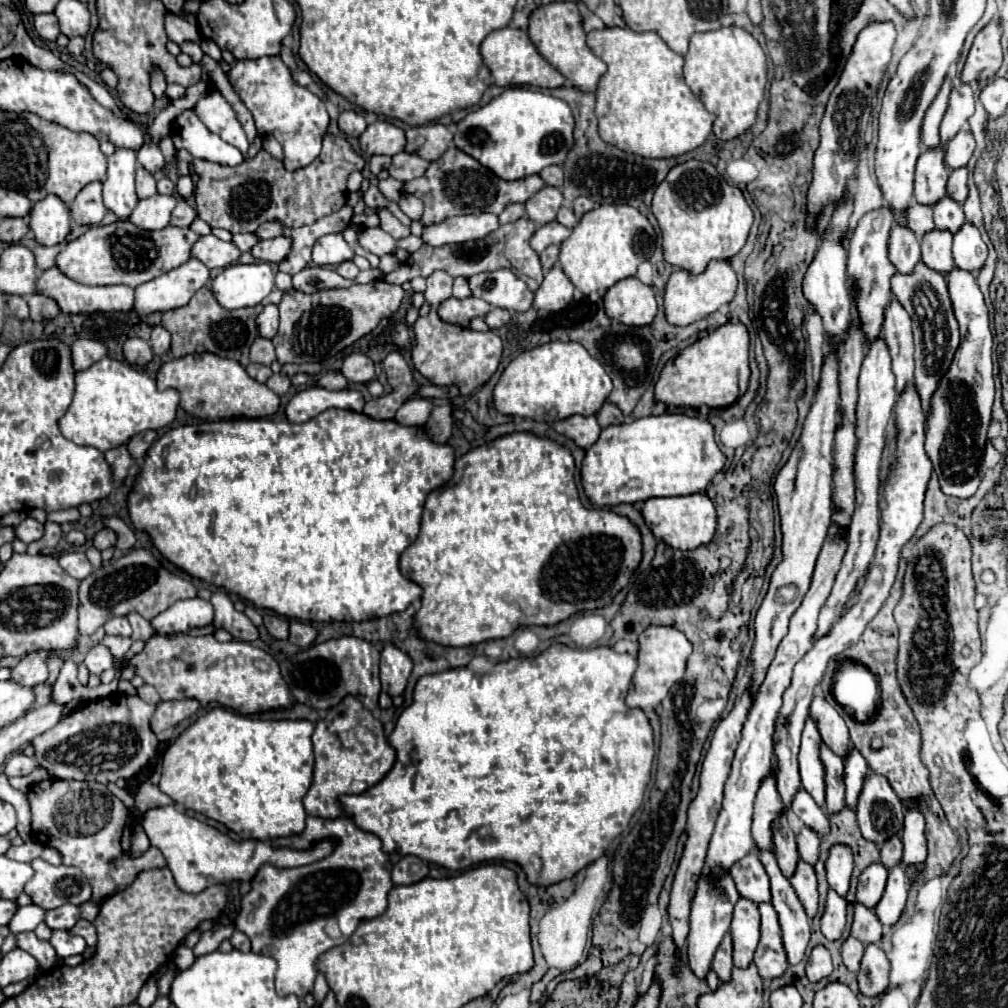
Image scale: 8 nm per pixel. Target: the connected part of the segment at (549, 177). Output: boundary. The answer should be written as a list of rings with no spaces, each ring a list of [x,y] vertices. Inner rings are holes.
[[[561,166],[543,168],[543,170],[539,172],[539,176],[545,180],[547,186],[555,186],[555,188],[561,188],[561,186],[563,186],[563,168],[561,168]]]

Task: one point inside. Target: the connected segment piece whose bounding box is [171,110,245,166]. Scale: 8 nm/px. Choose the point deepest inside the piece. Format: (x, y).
(189, 132)

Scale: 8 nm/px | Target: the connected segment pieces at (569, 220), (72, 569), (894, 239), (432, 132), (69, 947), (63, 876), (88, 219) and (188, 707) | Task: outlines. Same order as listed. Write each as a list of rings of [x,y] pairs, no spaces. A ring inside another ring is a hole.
[[[563,204],[561,206],[561,210],[559,210],[559,214],[557,214],[557,222],[561,222],[563,226],[567,226],[567,228],[575,228],[577,226],[577,218],[575,218],[575,214],[573,214],[573,206],[569,206],[569,204]]]
[[[67,552],[59,558],[59,564],[67,574],[71,574],[77,580],[83,580],[93,570],[93,566],[89,564],[89,560],[85,558],[83,552]]]
[[[893,226],[889,238],[889,260],[899,274],[911,274],[917,262],[921,262],[921,244],[907,226]]]
[[[427,124],[415,126],[405,132],[407,136],[407,152],[419,154],[421,158],[433,162],[443,156],[443,152],[451,146],[453,134],[443,124]]]
[[[55,930],[51,936],[51,946],[57,950],[61,958],[67,958],[71,954],[83,954],[85,952],[85,940],[81,936],[69,934],[69,930]]]
[[[41,858],[31,862],[35,876],[27,882],[25,894],[41,908],[59,908],[63,904],[81,906],[91,898],[87,876],[73,866],[51,866]]]
[[[91,182],[79,192],[79,196],[71,206],[73,220],[77,224],[97,224],[103,220],[103,216],[107,214],[107,208],[103,204],[101,190],[103,190],[101,182]]]
[[[171,700],[171,702],[159,702],[157,710],[151,718],[151,730],[155,734],[161,734],[167,728],[177,726],[181,720],[189,718],[191,714],[195,714],[199,708],[197,700]]]

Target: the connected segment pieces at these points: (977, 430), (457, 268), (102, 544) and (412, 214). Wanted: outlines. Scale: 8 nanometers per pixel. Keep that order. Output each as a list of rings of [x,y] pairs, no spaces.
[[[955,268],[947,276],[953,310],[961,328],[961,344],[955,352],[949,372],[941,378],[937,392],[933,394],[933,412],[927,418],[925,450],[933,462],[933,470],[939,478],[941,490],[947,496],[971,498],[981,482],[981,462],[987,440],[987,426],[993,406],[993,374],[991,374],[991,346],[993,336],[989,330],[989,310],[983,302],[983,294],[975,276]]]
[[[521,218],[517,222],[505,224],[501,230],[507,232],[505,238],[499,232],[493,232],[485,240],[479,240],[479,242],[473,242],[473,244],[463,244],[463,246],[433,248],[433,246],[423,244],[417,252],[411,254],[411,258],[405,262],[403,268],[387,274],[385,280],[389,280],[391,284],[403,284],[403,282],[409,282],[415,276],[427,278],[435,270],[445,270],[453,278],[455,276],[471,278],[471,276],[481,274],[481,272],[493,272],[493,270],[499,270],[499,268],[510,268],[517,277],[527,284],[532,292],[535,292],[543,281],[543,272],[542,266],[539,264],[539,256],[537,256],[537,252],[529,244],[531,238],[533,238],[533,234],[535,234],[535,222],[531,222],[529,218]]]
[[[103,528],[103,530],[95,536],[93,546],[95,546],[97,550],[105,550],[105,548],[109,548],[109,546],[115,546],[115,542],[117,542],[117,534],[115,534],[111,528]]]
[[[403,194],[399,200],[399,208],[411,218],[411,220],[419,220],[423,214],[423,202],[415,196],[415,194]]]

